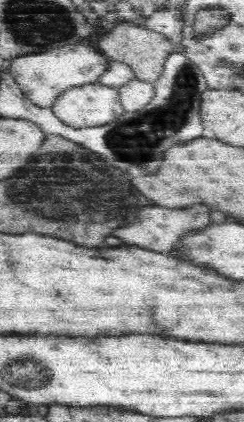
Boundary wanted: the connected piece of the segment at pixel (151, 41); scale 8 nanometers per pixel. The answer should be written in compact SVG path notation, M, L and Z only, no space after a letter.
M119 21L118 25L106 33L97 44L99 49L107 54L112 61L120 60L128 63L133 68L136 79L152 82L160 76L166 54L172 50L181 49L179 45L170 43L163 34L146 27L142 22L129 24Z

